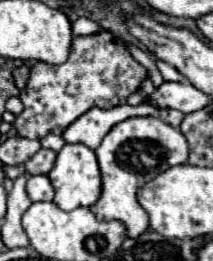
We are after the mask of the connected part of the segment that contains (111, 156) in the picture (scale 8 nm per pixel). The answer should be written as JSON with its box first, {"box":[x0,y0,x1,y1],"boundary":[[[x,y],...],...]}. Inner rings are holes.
{"box":[92,117,188,237],"boundary":[[[132,117],[110,129],[102,145],[96,149],[102,171],[102,195],[92,205],[98,221],[118,219],[126,225],[128,237],[140,237],[148,229],[148,213],[136,201],[136,191],[152,181],[158,173],[188,161],[188,143],[180,129],[166,125],[156,117]]]}

